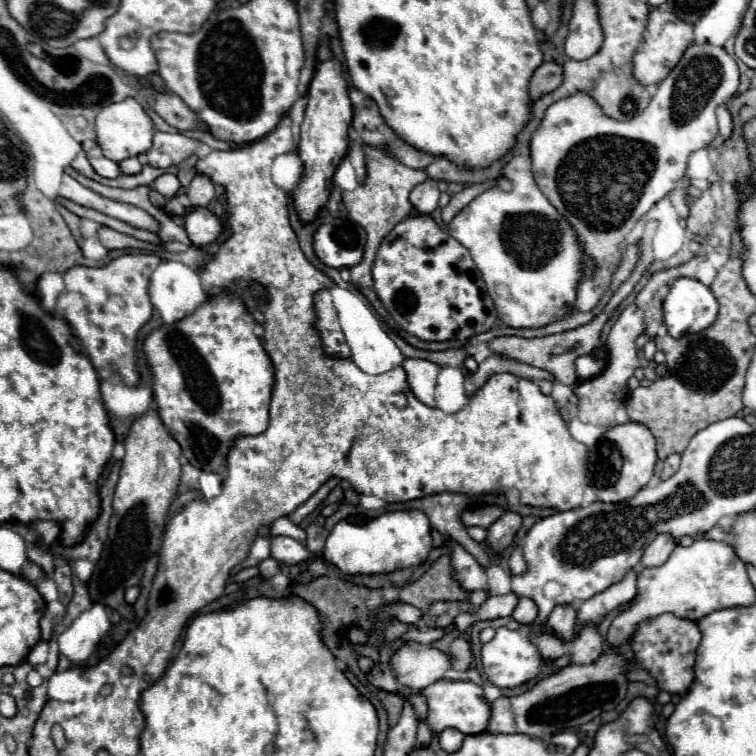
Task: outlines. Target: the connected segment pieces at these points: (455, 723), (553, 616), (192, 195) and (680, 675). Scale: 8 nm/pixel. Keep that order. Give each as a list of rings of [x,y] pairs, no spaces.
[[[439,680],[439,682],[433,682],[431,686],[427,686],[425,690],[405,690],[405,688],[401,688],[399,694],[405,696],[405,698],[409,698],[413,694],[421,694],[421,696],[427,698],[427,706],[429,706],[427,724],[435,734],[443,732],[445,728],[457,728],[463,734],[481,734],[487,728],[489,704],[483,702],[483,688],[473,684],[473,682]]]
[[[571,604],[555,606],[547,618],[547,626],[559,636],[561,640],[573,640],[573,624],[575,624],[575,608]]]
[[[195,174],[189,184],[187,196],[193,206],[207,206],[211,202],[211,198],[215,196],[213,180],[207,174]]]
[[[661,614],[639,622],[633,632],[633,654],[637,654],[637,666],[647,670],[657,688],[669,694],[685,694],[693,682],[695,650],[701,642],[701,632],[695,622],[677,618],[673,614]]]

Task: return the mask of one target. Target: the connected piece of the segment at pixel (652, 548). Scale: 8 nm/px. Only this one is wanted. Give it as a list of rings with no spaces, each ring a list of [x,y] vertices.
[[[659,534],[643,552],[641,558],[641,566],[661,566],[661,562],[667,562],[669,554],[673,552],[673,546],[677,546],[677,542],[669,536],[669,534]]]

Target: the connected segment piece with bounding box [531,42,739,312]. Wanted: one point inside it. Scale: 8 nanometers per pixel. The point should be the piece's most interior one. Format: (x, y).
(602, 175)

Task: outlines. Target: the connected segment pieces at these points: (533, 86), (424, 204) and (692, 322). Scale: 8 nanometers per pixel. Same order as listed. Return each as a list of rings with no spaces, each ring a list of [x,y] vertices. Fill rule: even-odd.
[[[543,62],[531,78],[529,92],[531,92],[531,98],[537,100],[537,98],[553,92],[557,86],[561,86],[561,64]]]
[[[425,180],[423,184],[415,186],[409,200],[419,214],[431,214],[437,208],[437,202],[439,202],[437,180]]]
[[[693,278],[675,280],[663,302],[663,320],[673,338],[709,328],[717,320],[717,312],[713,292]]]

